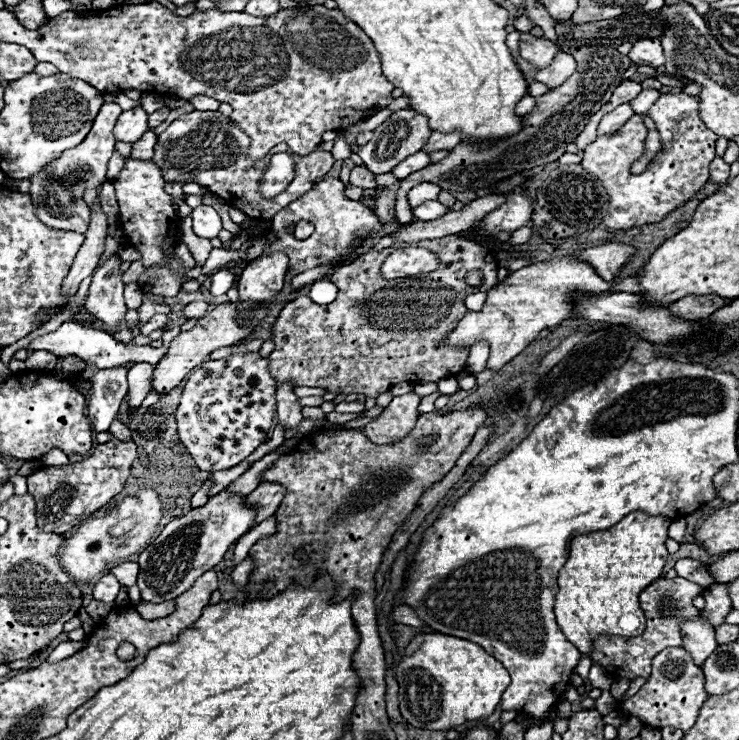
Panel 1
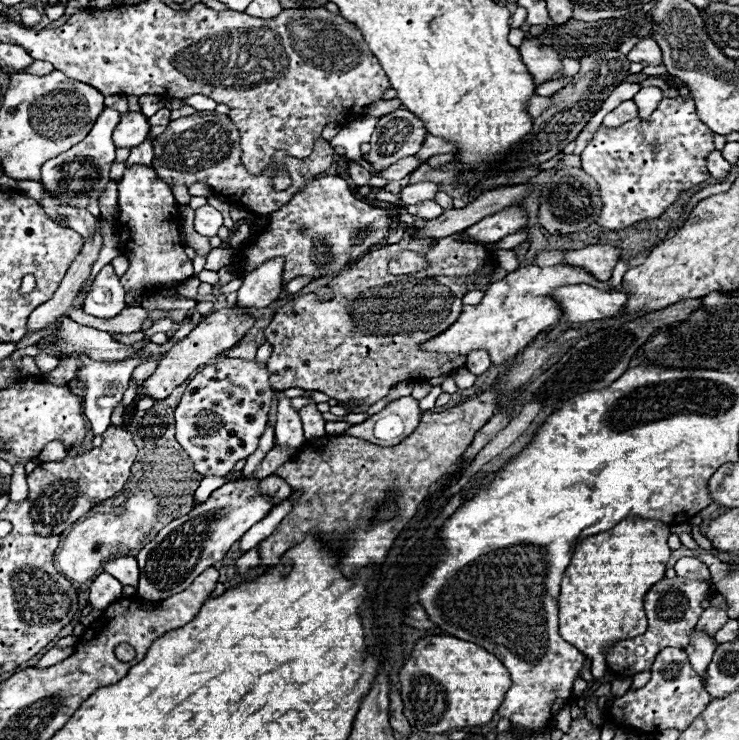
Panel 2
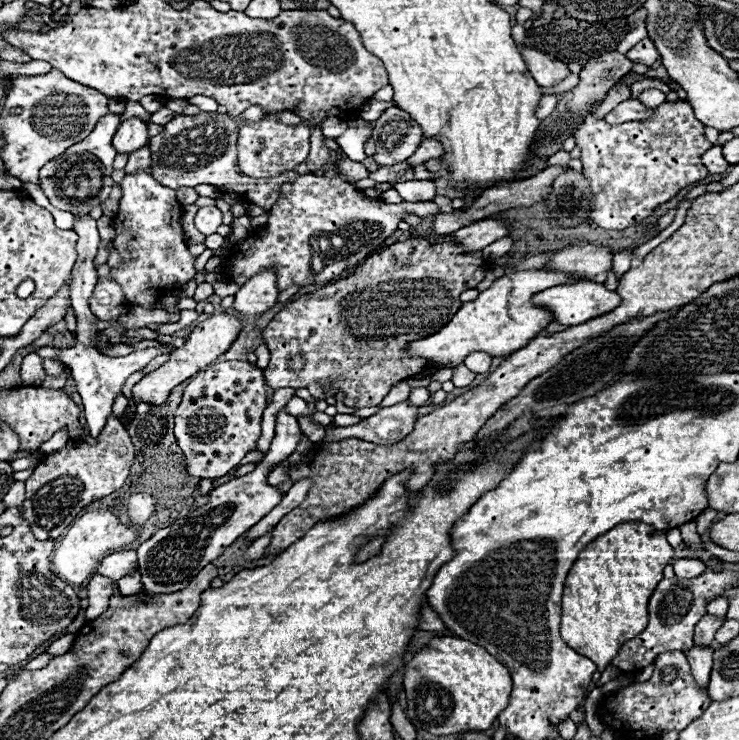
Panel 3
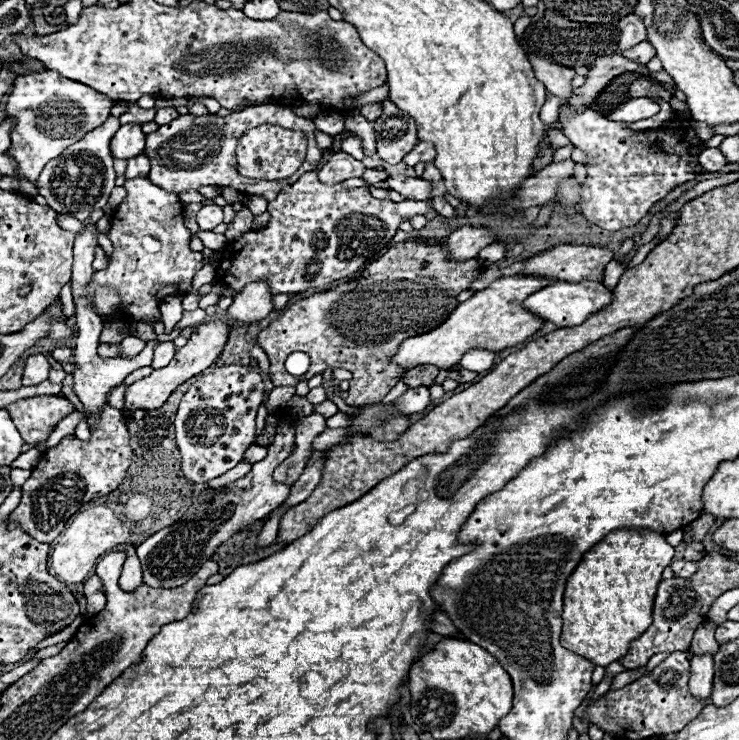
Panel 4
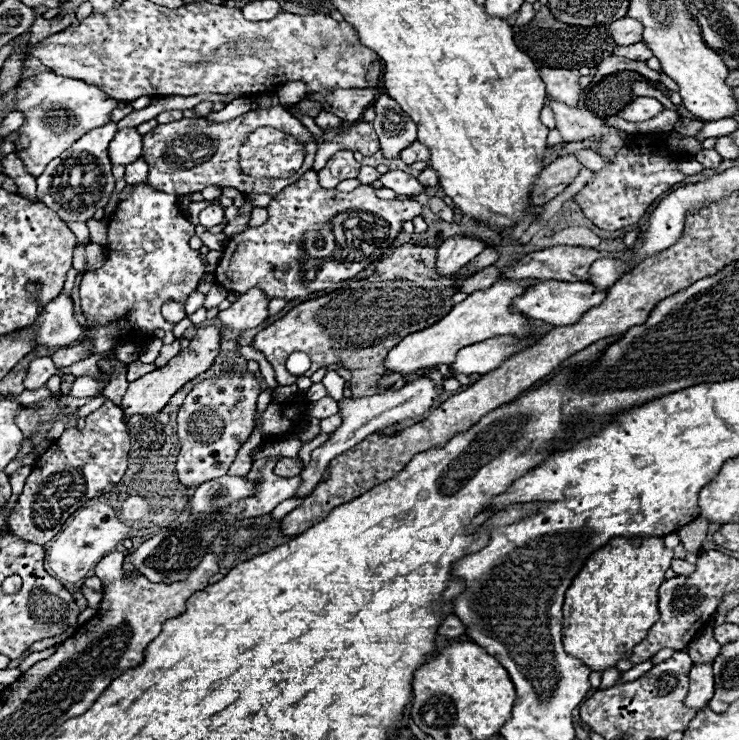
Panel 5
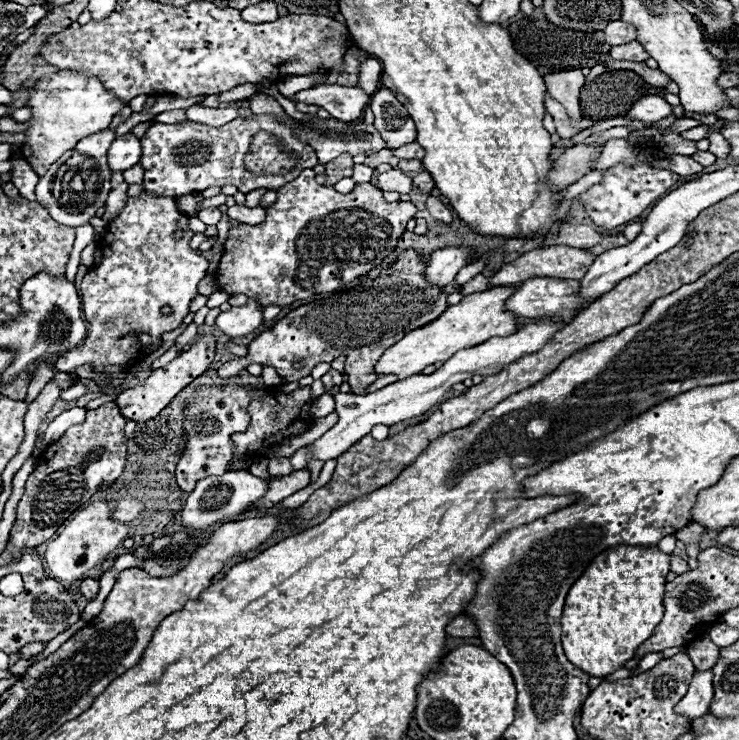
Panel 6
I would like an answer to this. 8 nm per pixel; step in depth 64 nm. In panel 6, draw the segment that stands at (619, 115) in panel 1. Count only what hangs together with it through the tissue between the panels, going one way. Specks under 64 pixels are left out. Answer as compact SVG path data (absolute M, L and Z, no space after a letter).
M642 96L634 106L626 112L626 118L630 120L642 120L642 122L656 122L672 114L670 104L660 96Z

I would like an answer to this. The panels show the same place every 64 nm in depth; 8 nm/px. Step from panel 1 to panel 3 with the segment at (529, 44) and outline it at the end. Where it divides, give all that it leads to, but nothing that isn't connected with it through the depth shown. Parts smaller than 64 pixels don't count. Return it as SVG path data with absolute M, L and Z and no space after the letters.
M522 48L522 56L524 56L524 62L528 64L528 70L536 78L536 82L544 88L554 86L556 82L564 80L570 74L564 62L558 62L554 56L544 54L536 48Z

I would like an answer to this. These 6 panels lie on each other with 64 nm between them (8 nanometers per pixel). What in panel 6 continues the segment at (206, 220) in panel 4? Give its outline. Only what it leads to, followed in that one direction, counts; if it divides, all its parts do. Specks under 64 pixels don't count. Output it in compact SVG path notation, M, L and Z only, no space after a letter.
M206 208L206 210L200 210L198 212L198 218L206 224L206 226L216 226L218 220L222 218L222 212L218 208Z

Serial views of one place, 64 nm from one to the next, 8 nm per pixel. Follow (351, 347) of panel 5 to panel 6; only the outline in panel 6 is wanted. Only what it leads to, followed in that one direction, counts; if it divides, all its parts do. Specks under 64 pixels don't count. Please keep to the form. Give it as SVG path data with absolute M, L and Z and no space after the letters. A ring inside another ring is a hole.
M404 250L392 266L382 270L376 280L360 280L352 288L342 288L326 298L314 300L310 304L298 306L288 312L280 322L270 330L258 334L248 350L248 356L234 358L218 368L220 378L238 376L248 364L268 364L274 366L282 382L296 382L304 376L310 376L312 368L322 362L332 362L338 356L346 358L346 376L352 388L352 394L368 394L368 386L376 380L374 366L382 352L394 342L402 340L404 334L434 322L440 314L446 312L448 294L442 294L442 288L430 284L424 278L428 254L418 254L416 250ZM390 272L398 278L390 278ZM302 360L302 368L294 370L292 362Z

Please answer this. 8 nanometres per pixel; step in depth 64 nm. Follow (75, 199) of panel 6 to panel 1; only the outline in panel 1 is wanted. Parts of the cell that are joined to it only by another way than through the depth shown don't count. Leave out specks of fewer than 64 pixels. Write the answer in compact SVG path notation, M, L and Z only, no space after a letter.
M104 102L96 120L94 120L94 126L90 130L90 134L84 138L82 144L78 144L76 148L72 150L66 150L58 160L52 162L54 170L50 172L50 178L58 178L72 194L76 194L78 198L84 196L84 190L86 188L100 188L100 184L106 180L106 164L114 152L114 124L118 120L118 116L122 114L122 108L114 102Z

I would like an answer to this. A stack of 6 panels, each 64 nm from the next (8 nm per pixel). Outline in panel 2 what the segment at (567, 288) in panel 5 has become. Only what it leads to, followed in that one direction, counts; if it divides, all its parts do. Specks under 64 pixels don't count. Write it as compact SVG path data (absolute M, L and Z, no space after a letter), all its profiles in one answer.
M564 286L554 292L554 300L564 310L564 320L568 322L598 322L610 318L624 318L622 314L628 294L608 292L592 286Z

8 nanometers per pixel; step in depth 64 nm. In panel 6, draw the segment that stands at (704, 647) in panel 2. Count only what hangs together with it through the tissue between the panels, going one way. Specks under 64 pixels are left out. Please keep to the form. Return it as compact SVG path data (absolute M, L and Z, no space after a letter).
M696 670L690 680L690 688L688 688L686 696L678 702L676 710L678 710L678 714L686 714L690 720L694 720L708 712L712 696L714 696L712 670L702 670L702 672Z

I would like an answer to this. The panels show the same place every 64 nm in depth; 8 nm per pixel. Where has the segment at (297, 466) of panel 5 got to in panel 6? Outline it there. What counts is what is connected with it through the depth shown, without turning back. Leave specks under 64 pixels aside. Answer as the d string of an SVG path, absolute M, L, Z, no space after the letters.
M270 458L268 472L272 476L288 476L288 474L294 472L294 468L290 464L290 458Z

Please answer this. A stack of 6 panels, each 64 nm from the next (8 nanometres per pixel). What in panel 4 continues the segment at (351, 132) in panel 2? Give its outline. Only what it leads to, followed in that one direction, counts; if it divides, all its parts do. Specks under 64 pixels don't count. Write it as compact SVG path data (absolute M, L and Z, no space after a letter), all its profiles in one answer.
M348 134L344 140L342 140L342 152L350 154L352 158L361 161L364 158L364 152L362 144L360 144L360 138L356 134Z

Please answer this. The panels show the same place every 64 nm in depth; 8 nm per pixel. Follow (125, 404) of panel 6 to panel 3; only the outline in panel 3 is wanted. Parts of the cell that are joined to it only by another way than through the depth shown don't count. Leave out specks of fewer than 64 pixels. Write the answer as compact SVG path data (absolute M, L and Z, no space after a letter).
M216 312L212 314L210 318L202 320L194 330L192 334L186 338L186 342L180 346L180 348L172 348L170 352L170 358L154 372L150 372L150 376L144 376L134 388L132 388L132 394L134 394L134 402L150 402L152 406L160 406L166 402L168 394L172 392L174 386L182 384L186 378L198 374L202 368L206 368L210 362L214 362L220 354L224 354L232 342L238 338L240 330L244 328L244 322L232 314L232 312Z

